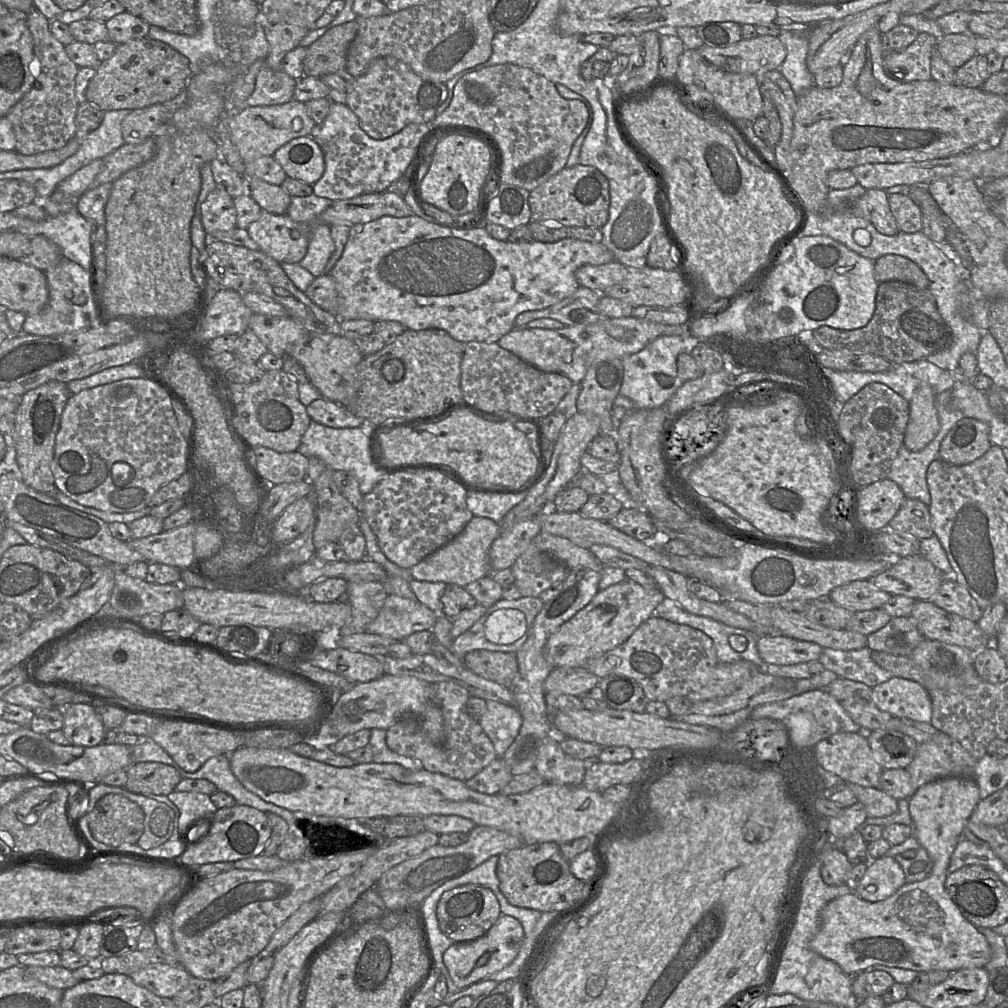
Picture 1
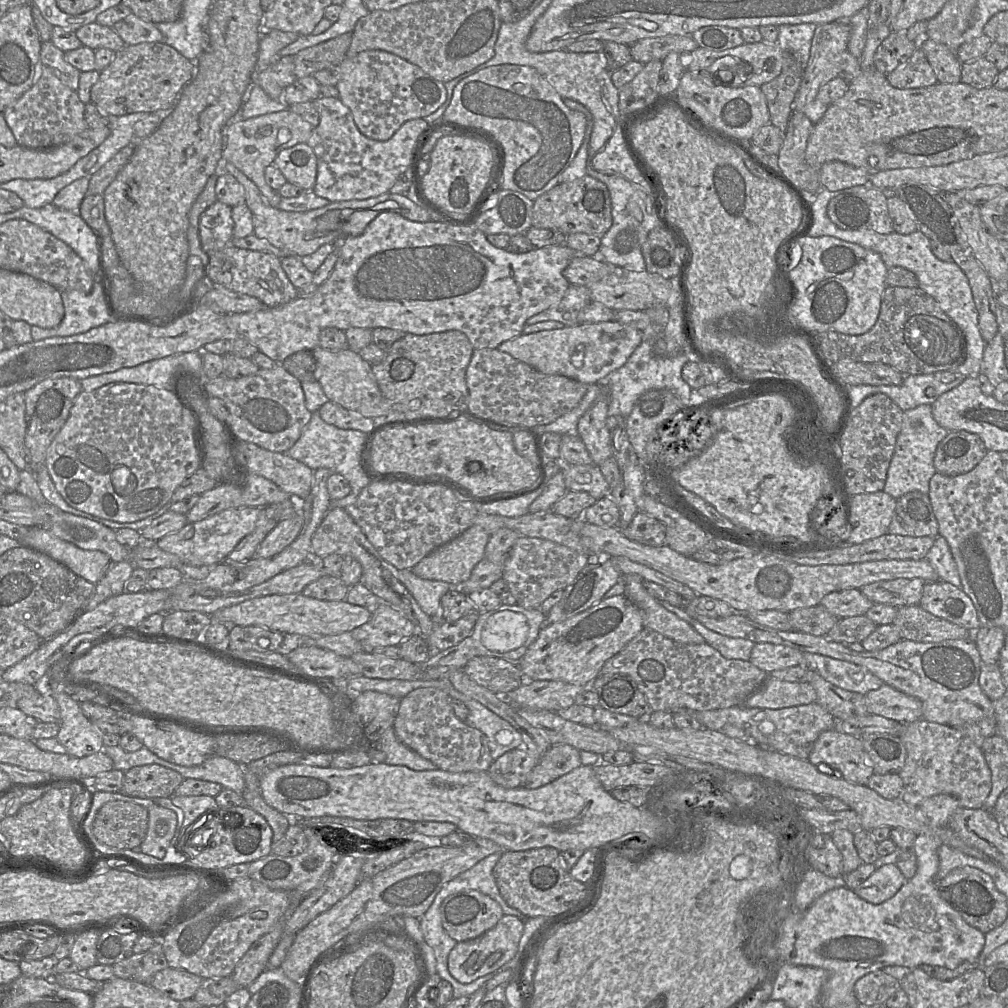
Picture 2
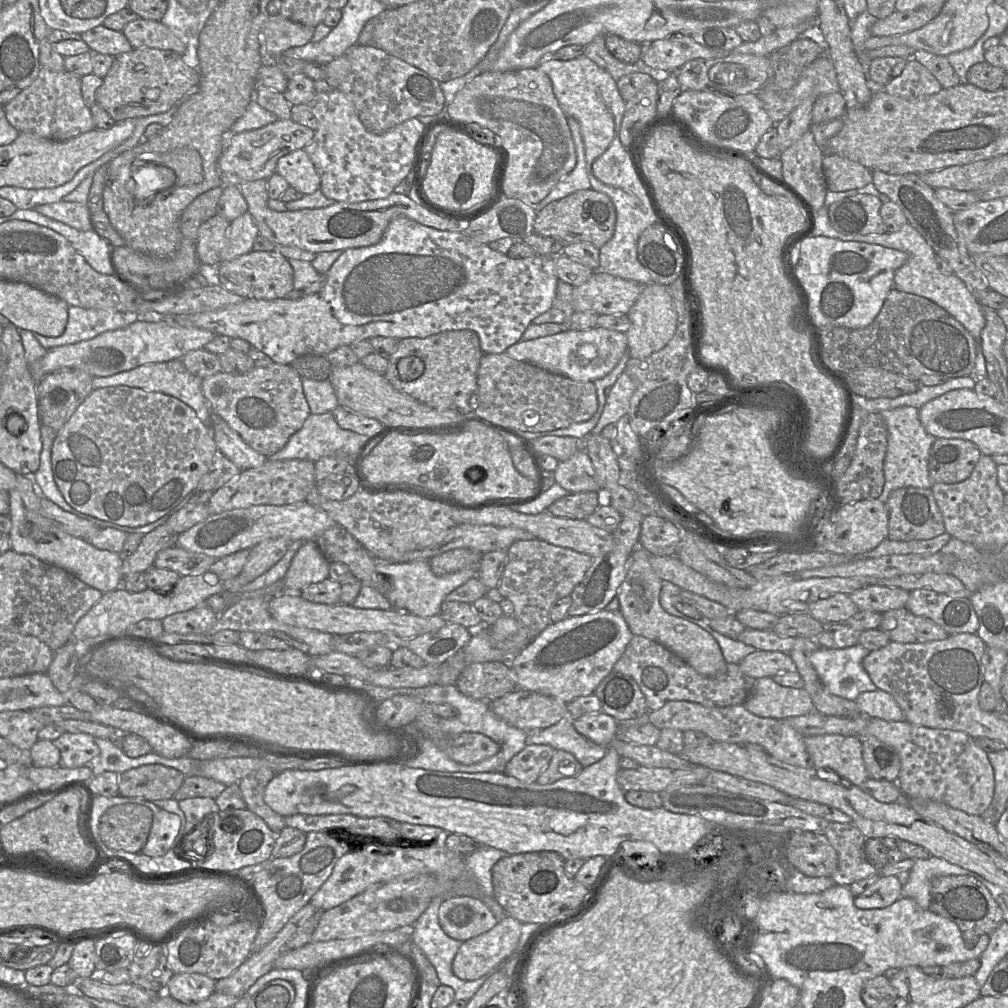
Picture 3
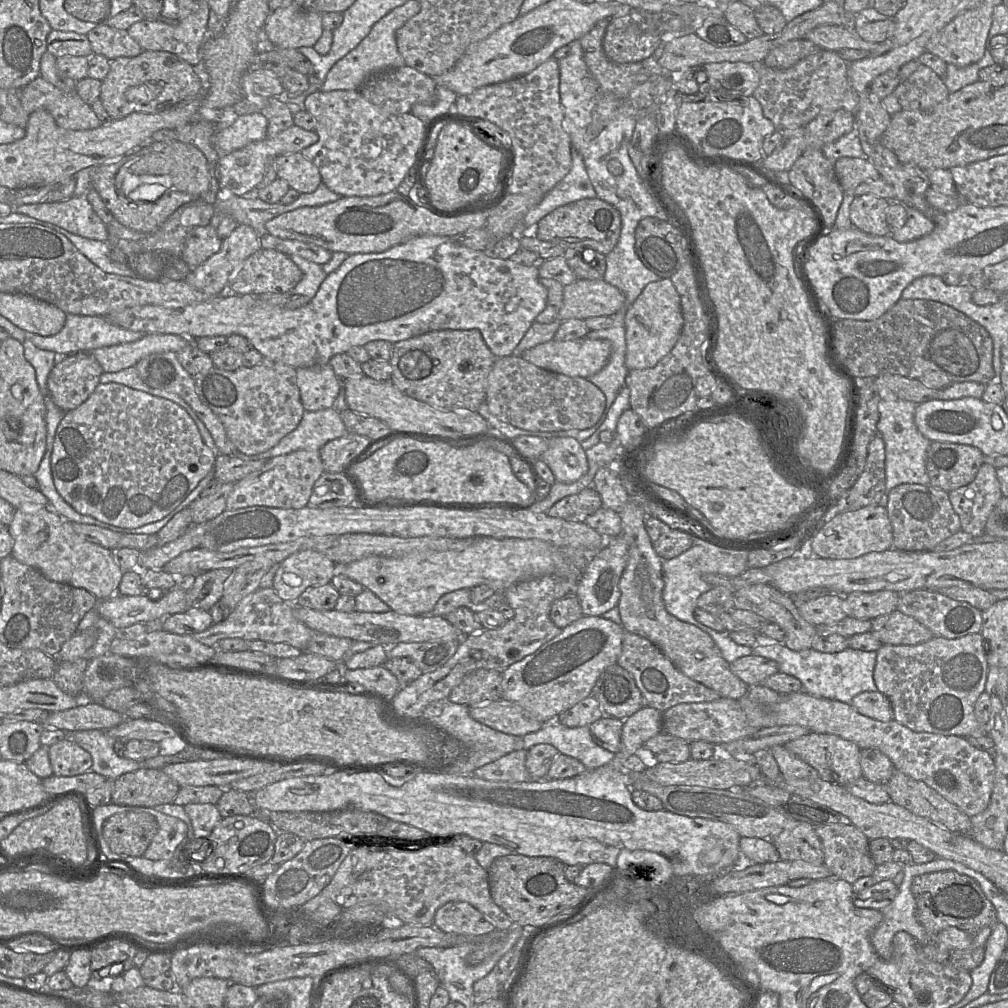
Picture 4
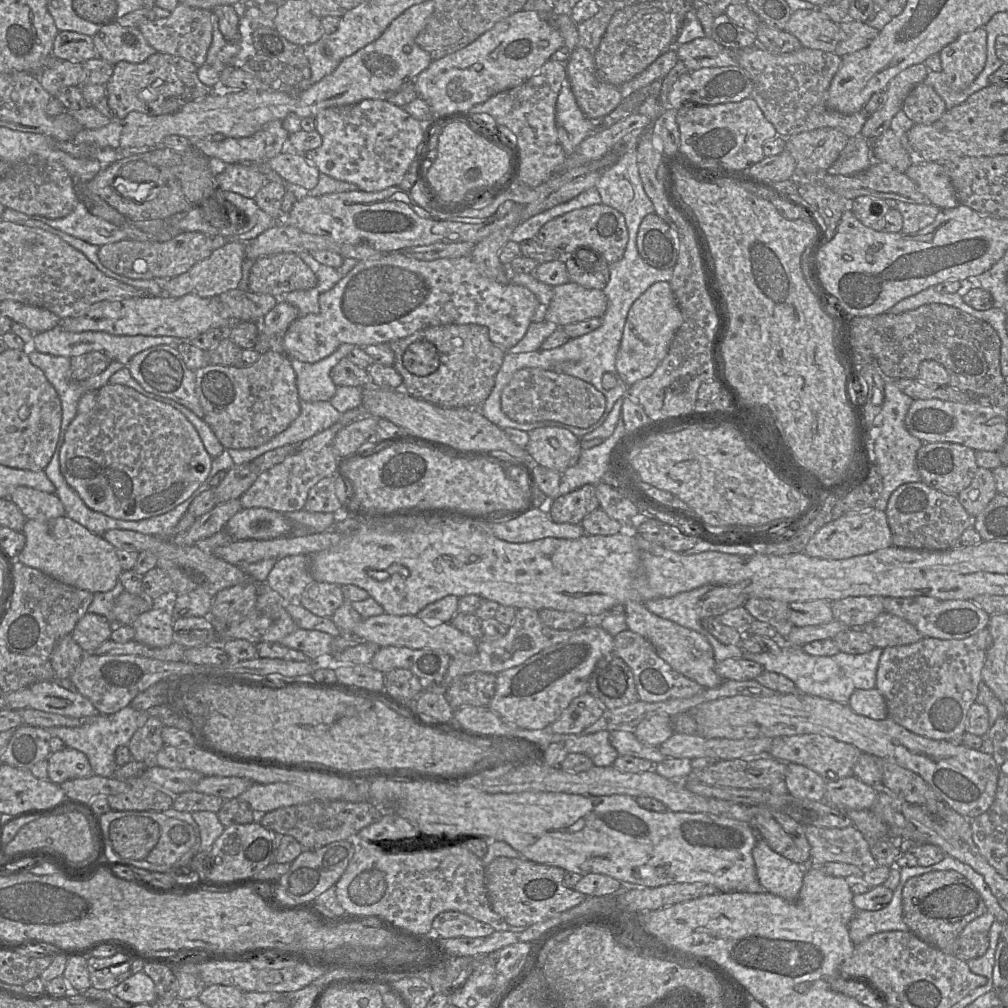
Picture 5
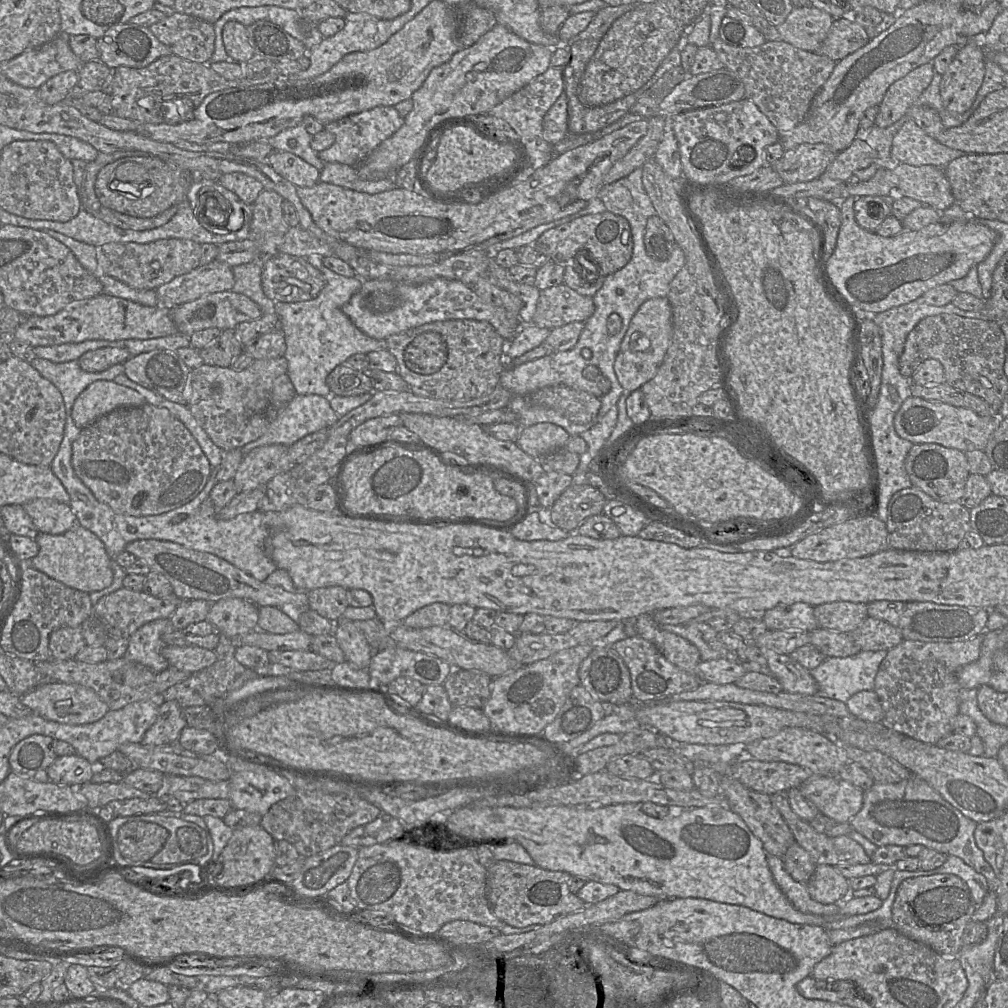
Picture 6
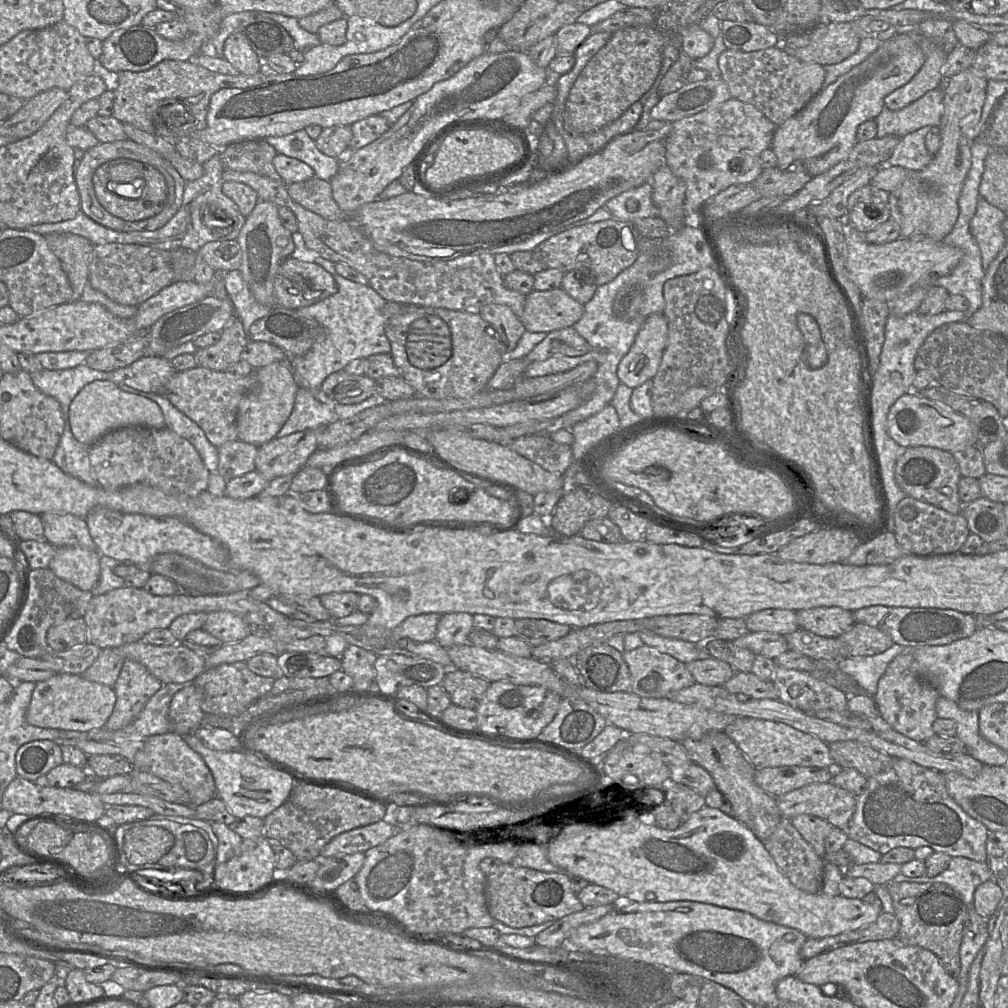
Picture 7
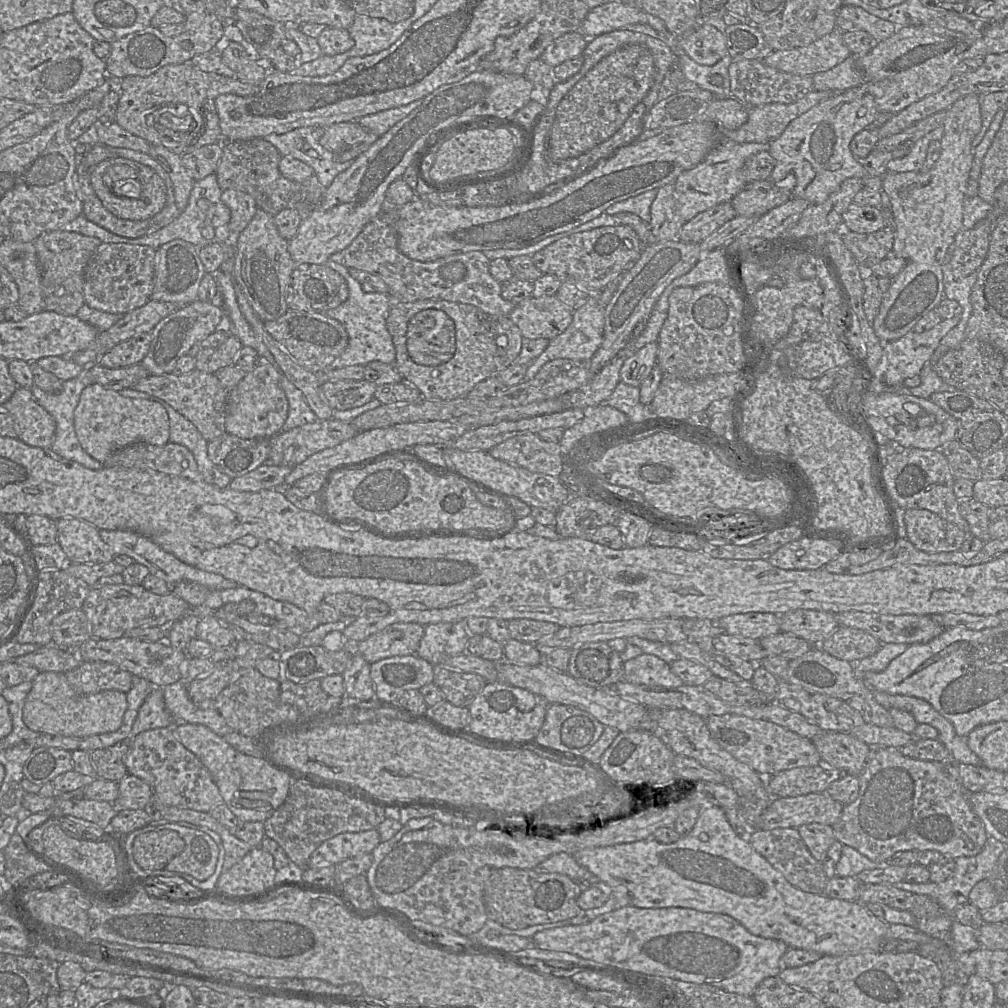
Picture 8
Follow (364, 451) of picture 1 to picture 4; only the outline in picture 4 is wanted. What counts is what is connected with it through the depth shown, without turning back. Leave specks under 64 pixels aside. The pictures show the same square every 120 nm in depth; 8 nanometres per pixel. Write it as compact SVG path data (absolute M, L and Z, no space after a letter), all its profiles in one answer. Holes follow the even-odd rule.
M335 408L304 412L296 429L284 436L273 448L256 455L237 453L242 460L269 460L297 450L319 451L331 440L348 433L340 412Z

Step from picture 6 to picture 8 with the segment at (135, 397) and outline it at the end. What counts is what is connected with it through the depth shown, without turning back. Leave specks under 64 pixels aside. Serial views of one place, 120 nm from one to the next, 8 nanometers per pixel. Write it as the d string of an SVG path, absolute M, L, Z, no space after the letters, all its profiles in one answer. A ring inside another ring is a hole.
M98 383L82 391L74 411L74 428L84 451L101 463L115 451L137 442L163 446L170 436L169 416L160 403L129 398Z

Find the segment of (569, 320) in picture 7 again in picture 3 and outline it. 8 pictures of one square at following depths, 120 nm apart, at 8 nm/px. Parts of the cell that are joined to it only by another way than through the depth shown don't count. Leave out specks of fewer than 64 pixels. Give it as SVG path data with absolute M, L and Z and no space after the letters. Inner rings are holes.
M595 271L584 284L573 289L576 312L597 315L627 314L645 285Z

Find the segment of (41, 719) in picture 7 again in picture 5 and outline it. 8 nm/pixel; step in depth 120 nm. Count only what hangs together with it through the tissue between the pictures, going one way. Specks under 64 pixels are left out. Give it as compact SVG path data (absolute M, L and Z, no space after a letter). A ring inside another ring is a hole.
M60 680L36 682L21 690L5 694L6 708L32 708L69 717L94 717L99 714L89 699L58 684Z

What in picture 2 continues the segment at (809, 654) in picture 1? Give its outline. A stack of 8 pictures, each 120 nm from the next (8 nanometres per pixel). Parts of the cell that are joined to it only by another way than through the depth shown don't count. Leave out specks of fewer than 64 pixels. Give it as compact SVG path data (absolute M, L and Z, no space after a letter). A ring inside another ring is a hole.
M755 643L749 661L761 670L776 670L806 664L807 655L789 646L773 643Z

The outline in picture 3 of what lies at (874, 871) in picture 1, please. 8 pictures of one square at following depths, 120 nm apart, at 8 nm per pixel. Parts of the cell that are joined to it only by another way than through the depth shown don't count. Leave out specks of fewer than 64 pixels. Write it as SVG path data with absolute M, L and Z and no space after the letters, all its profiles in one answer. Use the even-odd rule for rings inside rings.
M879 876L878 880L855 897L859 909L881 909L892 905L902 895L902 885L896 876Z

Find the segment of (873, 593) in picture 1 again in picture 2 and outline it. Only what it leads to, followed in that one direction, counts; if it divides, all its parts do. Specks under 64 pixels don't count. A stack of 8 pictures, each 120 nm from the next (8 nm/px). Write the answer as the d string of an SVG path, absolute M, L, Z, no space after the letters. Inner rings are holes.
M847 589L827 594L820 601L820 605L842 619L865 615L874 603L860 589Z

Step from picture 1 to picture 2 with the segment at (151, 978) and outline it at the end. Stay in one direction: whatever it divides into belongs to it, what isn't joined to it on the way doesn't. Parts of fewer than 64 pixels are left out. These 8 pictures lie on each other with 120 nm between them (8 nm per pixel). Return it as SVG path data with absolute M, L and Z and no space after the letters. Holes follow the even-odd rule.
M167 967L157 972L149 985L174 1000L192 999L203 978L184 969Z

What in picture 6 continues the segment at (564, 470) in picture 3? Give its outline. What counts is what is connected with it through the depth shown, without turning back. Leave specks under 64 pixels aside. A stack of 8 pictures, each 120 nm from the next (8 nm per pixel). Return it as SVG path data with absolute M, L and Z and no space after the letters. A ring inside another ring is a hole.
M537 423L521 428L517 444L530 456L541 459L547 454L565 448L570 437L570 434L558 425Z

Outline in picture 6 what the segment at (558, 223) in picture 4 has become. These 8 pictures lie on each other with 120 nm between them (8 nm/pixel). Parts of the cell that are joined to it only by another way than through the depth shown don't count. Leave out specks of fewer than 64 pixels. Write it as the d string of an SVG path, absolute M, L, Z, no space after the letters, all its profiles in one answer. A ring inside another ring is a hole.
M609 211L584 215L568 223L549 229L533 243L533 246L538 252L549 257L551 262L560 264L566 264L572 260L576 261L579 254L585 254L591 260L589 263L596 267L594 279L597 277L597 274L606 277L623 268L631 260L633 252L633 240L629 222L624 217L615 215Z

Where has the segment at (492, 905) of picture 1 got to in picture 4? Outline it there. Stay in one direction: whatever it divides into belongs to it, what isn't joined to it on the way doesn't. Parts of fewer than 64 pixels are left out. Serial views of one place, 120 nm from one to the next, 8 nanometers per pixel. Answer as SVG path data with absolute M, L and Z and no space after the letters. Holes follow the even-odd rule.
M450 901L439 907L433 925L443 932L461 935L486 935L495 930L479 910L464 901Z

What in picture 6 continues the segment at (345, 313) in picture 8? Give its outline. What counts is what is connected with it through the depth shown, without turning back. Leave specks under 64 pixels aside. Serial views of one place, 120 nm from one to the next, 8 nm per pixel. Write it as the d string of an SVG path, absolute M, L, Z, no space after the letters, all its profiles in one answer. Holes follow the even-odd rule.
M311 254L306 258L323 274L325 286L315 298L308 301L275 302L274 312L281 322L281 330L284 333L287 373L296 395L316 394L330 397L331 390L326 383L329 373L354 354L368 354L386 348L386 341L363 333L343 312L343 306L360 290L363 280L358 276L342 276L328 269L323 264L321 255Z

